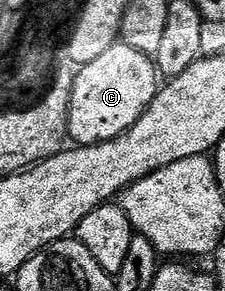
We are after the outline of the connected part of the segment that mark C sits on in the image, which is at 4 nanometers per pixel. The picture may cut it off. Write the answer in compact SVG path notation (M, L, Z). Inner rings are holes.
M124 44L107 48L107 52L103 52L103 56L91 60L91 64L80 67L73 75L68 137L72 141L74 138L74 143L77 146L97 146L100 142L106 142L117 138L120 134L126 134L137 123L139 116L143 116L143 112L157 95L158 89L159 75L154 59L150 55L135 52L135 48Z

